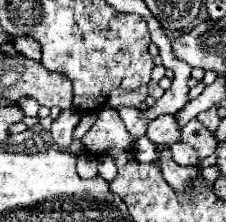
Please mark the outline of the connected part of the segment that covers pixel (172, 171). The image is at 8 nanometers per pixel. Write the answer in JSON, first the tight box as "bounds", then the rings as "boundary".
{"bounds":[158,146,198,190],"boundary":[[[168,146],[162,148],[158,162],[160,162],[160,168],[164,172],[164,178],[168,180],[168,184],[174,190],[184,190],[186,188],[186,182],[188,180],[194,180],[198,176],[198,168],[182,168],[182,166],[178,166],[172,160],[172,154],[168,152]]]}

